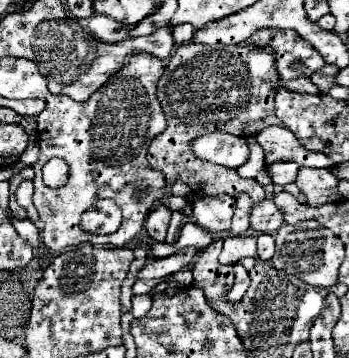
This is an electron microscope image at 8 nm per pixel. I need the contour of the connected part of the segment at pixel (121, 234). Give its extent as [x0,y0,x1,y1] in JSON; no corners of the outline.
[33,53,167,253]

